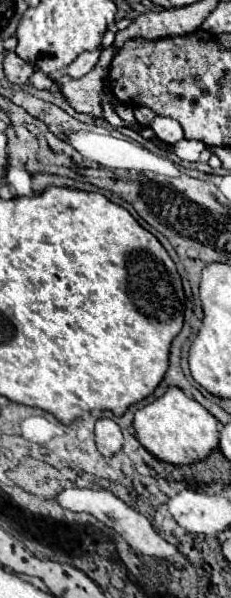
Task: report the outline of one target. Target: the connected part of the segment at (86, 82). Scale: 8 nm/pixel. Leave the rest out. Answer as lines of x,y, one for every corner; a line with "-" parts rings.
113,47
103,49
103,55
99,63
95,65
93,71
83,75
81,79
73,79
69,73
59,71
55,73
55,83
59,85
59,91
67,99
67,103
79,111
79,113
89,113
93,117
101,117
101,107
99,107
99,93
103,89
103,81
109,73
109,63
113,57

